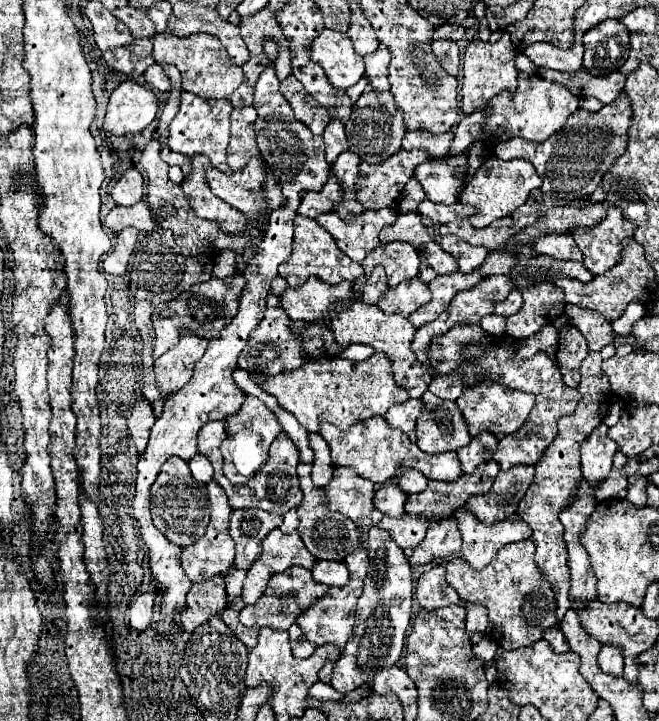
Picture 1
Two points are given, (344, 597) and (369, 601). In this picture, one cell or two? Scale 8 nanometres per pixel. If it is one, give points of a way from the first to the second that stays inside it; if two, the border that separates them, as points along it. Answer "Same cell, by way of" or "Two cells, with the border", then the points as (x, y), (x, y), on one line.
Two cells, with the border (340, 652), (345, 650), (346, 642), (349, 642), (350, 636), (353, 634), (358, 598), (362, 595), (364, 582), (368, 575), (369, 558), (365, 542)

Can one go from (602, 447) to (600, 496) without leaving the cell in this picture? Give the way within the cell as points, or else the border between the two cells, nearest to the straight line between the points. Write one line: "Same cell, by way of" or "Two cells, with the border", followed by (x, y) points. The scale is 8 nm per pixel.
Two cells, with the border (593, 491), (595, 491), (596, 488), (598, 488), (598, 485), (602, 483), (610, 475), (613, 466), (614, 454), (616, 454), (616, 452), (619, 449)

